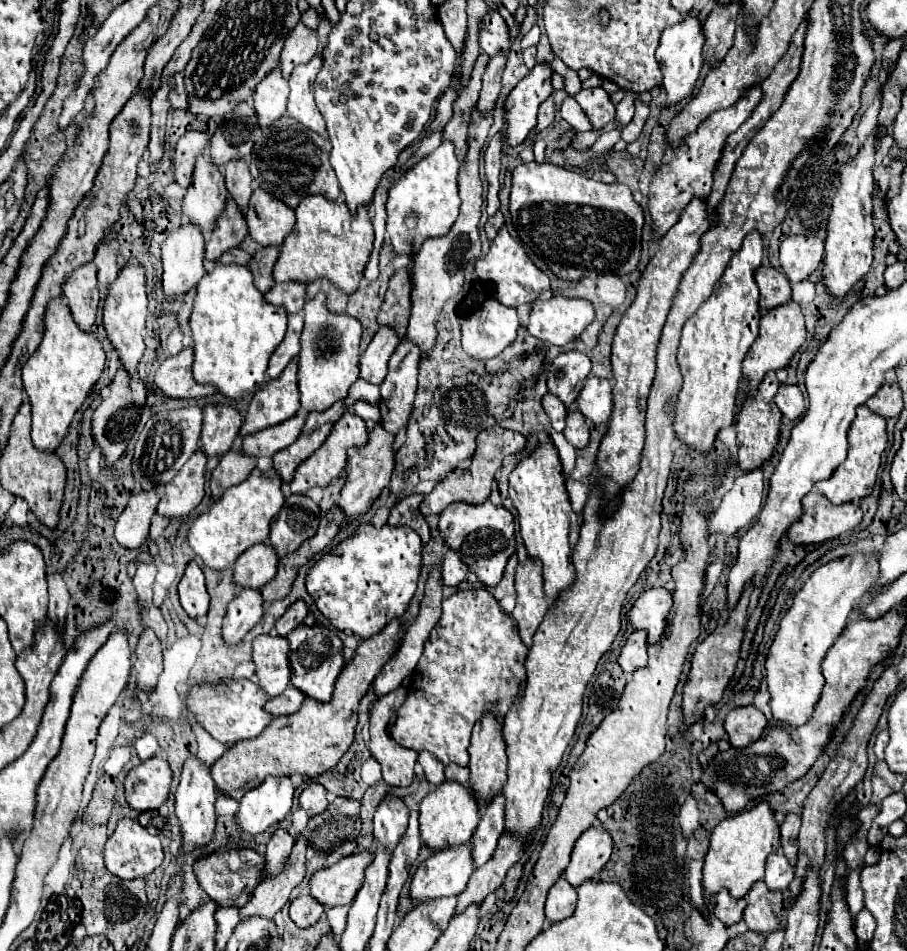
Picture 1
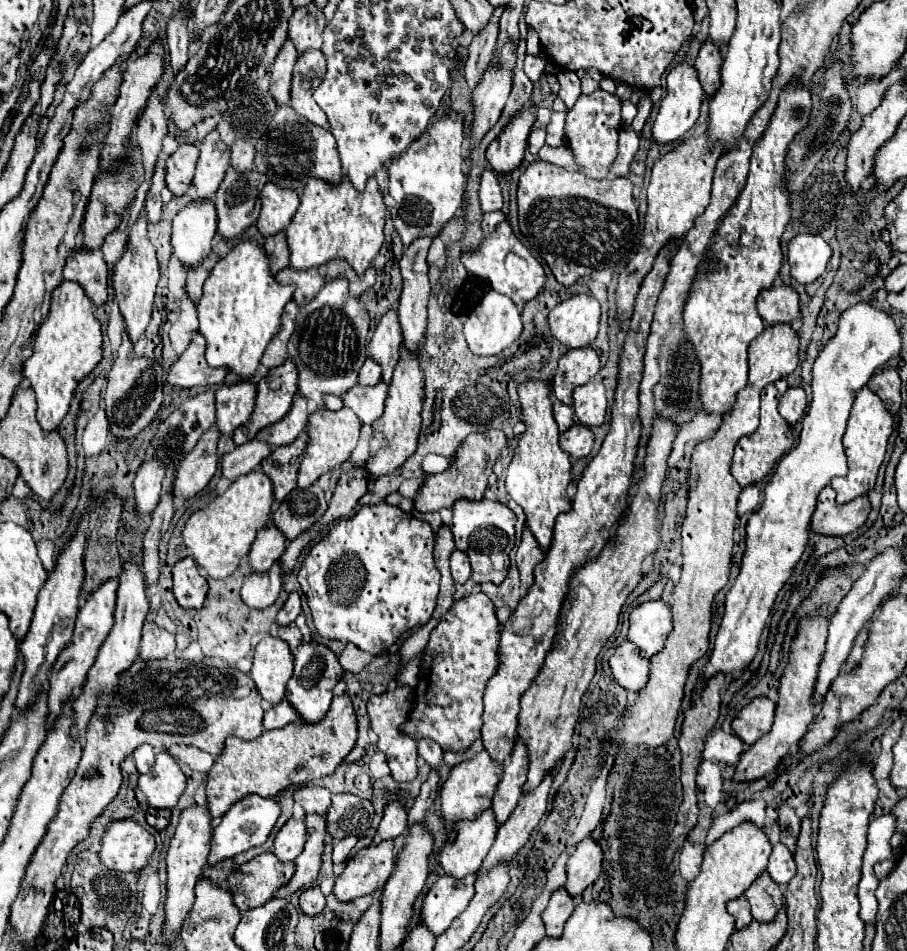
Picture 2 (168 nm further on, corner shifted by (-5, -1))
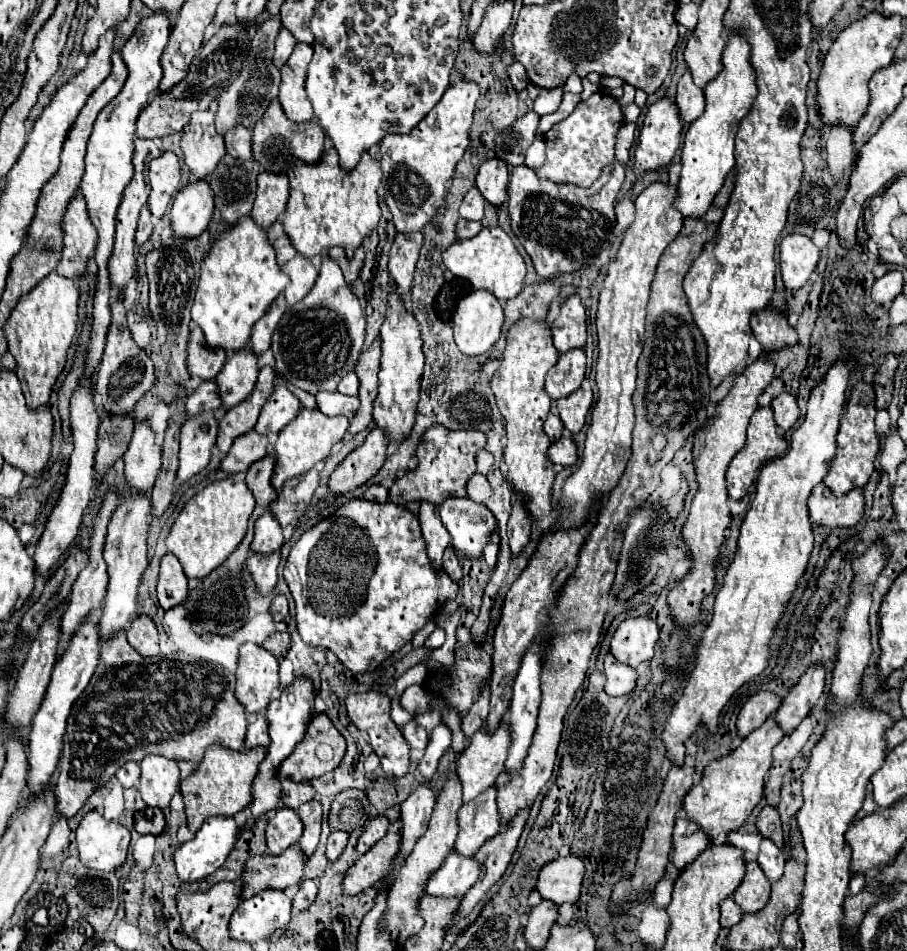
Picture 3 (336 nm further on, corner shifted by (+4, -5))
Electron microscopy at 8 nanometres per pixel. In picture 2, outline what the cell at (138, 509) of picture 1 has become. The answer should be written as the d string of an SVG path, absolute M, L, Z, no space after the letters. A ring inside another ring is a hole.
M145 460L135 476L135 502L137 502L137 512L139 516L151 514L161 498L163 490L163 478L165 478L167 468L157 460Z

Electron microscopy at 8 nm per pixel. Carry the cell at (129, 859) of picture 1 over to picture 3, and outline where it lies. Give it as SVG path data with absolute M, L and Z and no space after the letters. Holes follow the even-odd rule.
M88 812L76 830L76 842L84 866L114 872L126 862L130 830L120 822L102 818L98 812Z

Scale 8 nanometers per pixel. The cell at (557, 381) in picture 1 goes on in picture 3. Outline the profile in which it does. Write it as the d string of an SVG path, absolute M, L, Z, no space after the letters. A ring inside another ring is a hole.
M576 348L566 354L560 354L554 368L546 376L546 392L552 400L564 398L580 388L586 374L586 354Z

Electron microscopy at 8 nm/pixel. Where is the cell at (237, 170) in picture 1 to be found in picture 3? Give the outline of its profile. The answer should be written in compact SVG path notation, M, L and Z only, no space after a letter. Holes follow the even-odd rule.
M234 126L224 136L226 150L232 158L238 160L250 160L252 158L252 132L244 126Z

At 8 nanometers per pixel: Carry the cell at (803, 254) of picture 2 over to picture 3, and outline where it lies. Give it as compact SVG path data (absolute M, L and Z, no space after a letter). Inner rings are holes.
M790 234L780 244L780 270L788 290L802 288L820 260L820 248L802 234Z

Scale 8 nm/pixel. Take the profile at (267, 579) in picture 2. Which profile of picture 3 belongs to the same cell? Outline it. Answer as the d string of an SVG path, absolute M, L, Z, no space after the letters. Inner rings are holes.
M280 552L272 554L250 554L246 560L248 572L252 574L256 590L264 596L270 594L276 586L278 580L278 562L280 562Z

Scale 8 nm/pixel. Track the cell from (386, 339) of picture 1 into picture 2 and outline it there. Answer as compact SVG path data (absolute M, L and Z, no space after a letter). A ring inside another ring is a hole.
M371 358L365 360L361 372L359 372L359 380L357 380L361 386L375 386L381 382L381 370L379 366L375 366L375 362L371 362Z

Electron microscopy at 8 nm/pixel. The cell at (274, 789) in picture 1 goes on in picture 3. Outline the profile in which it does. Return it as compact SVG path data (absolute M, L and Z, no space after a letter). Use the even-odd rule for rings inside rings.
M218 816L208 818L202 824L202 828L196 832L196 836L190 842L182 844L182 848L176 850L174 862L176 862L178 878L184 882L196 882L200 878L206 878L208 874L216 872L224 864L228 854L236 848L240 834L242 834L242 828L238 826L238 822L234 818L218 818Z

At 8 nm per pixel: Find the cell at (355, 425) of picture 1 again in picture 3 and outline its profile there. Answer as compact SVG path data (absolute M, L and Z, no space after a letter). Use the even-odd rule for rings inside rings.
M302 408L300 414L278 434L276 442L274 442L274 456L276 456L276 472L272 478L274 488L280 492L284 482L290 478L296 478L304 472L308 472L310 468L314 468L314 464L318 464L320 460L326 460L332 452L332 448L342 442L344 432L348 430L348 418L344 416L326 416L318 410L306 410Z

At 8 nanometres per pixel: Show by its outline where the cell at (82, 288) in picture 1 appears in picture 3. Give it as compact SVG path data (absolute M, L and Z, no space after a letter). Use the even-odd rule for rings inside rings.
M82 196L70 200L64 222L64 246L62 246L62 260L56 272L64 278L80 280L86 276L86 262L92 258L98 242L98 232L90 222L90 214L86 214L86 202Z

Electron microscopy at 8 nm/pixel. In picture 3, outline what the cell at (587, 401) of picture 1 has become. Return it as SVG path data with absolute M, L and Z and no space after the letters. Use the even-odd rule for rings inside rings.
M580 388L578 392L572 392L570 396L556 402L558 416L562 418L564 426L572 434L578 434L584 428L586 416L592 408L592 402L594 400L592 400L592 390L590 388Z

